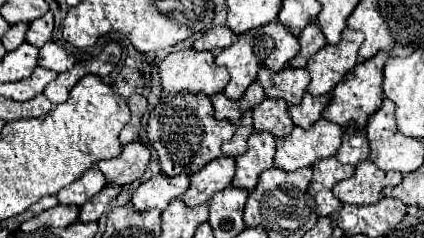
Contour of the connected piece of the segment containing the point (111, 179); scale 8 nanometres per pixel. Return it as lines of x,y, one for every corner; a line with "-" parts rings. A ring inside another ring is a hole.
141,141
135,143
127,143
121,149
121,155
109,161
99,161
97,167
101,169
101,173
107,179
107,185
127,185
133,183
135,179
139,179
149,163
149,149
147,145
143,145

